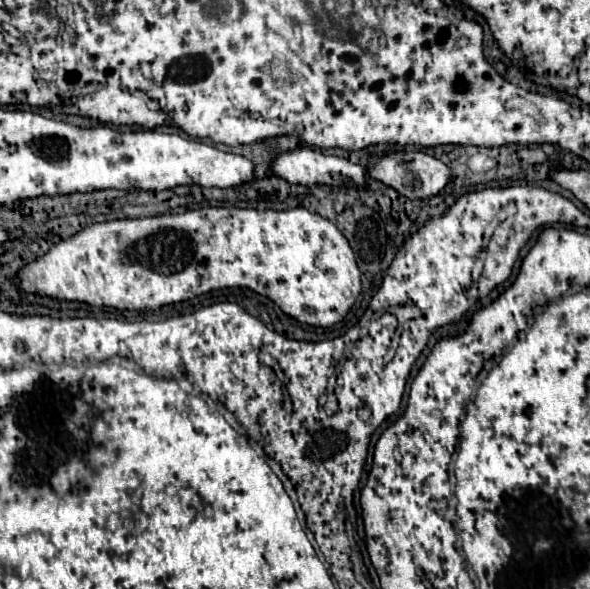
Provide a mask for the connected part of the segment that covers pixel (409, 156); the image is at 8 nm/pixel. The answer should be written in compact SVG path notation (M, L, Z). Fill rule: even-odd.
M393 152L383 158L371 158L369 174L407 198L433 198L451 182L451 170L441 160L423 152Z

